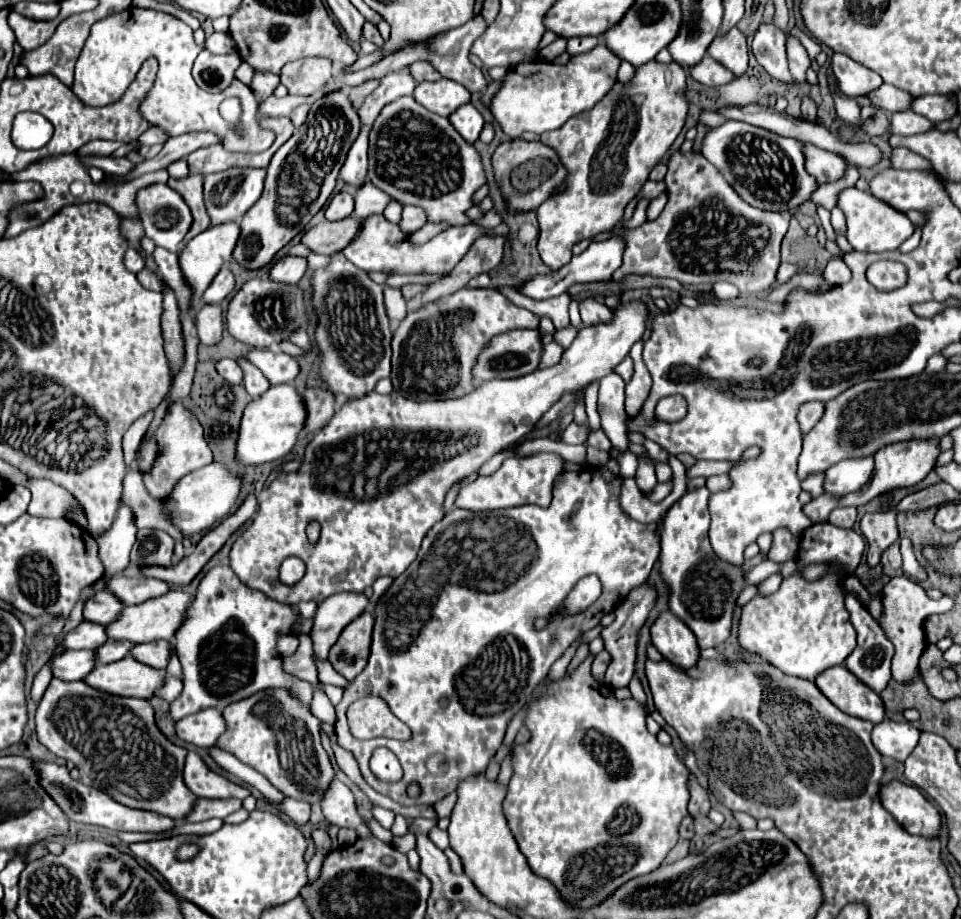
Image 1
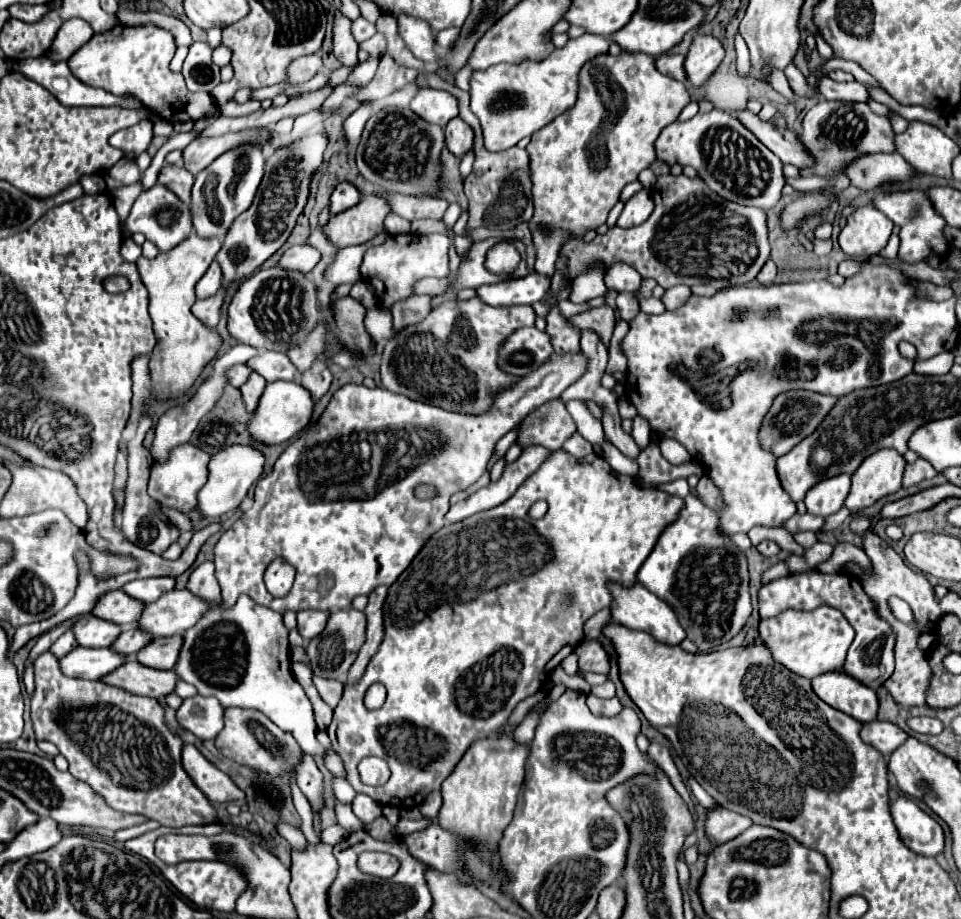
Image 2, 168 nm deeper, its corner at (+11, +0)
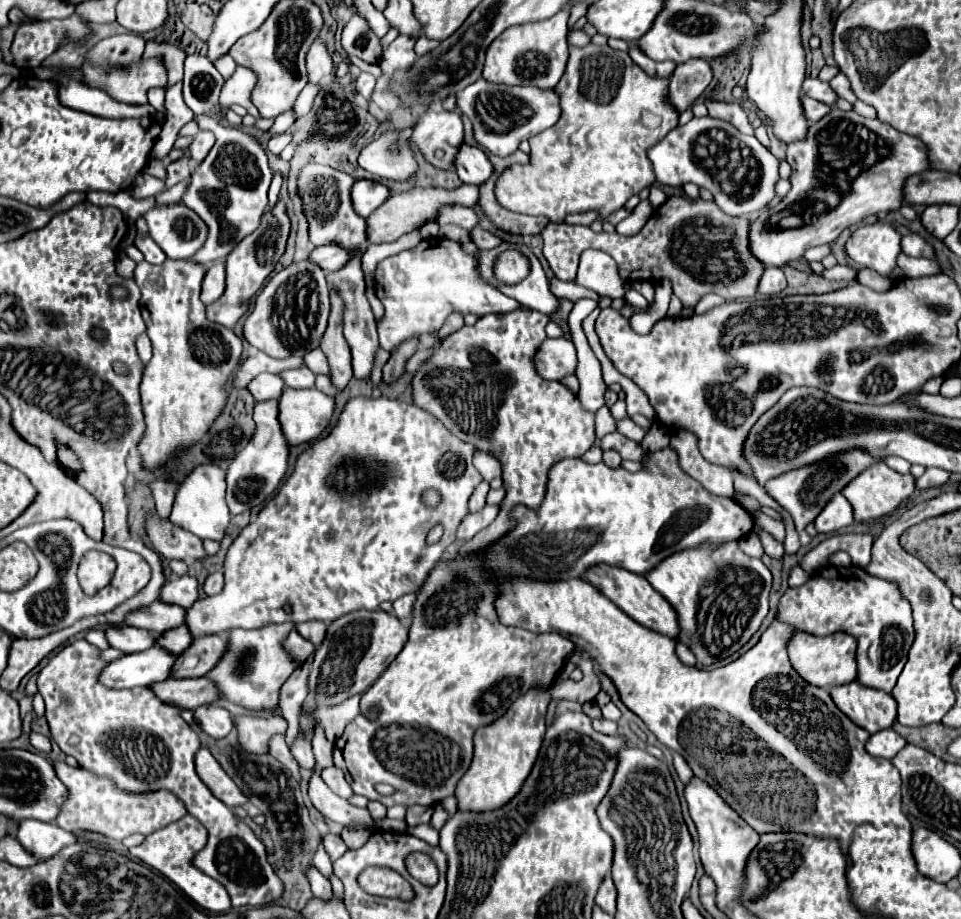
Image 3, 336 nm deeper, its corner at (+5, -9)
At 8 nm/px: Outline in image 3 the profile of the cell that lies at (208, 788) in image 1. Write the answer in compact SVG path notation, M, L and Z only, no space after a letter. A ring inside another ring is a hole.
M201 747L195 755L197 775L205 781L205 785L211 789L211 793L221 799L227 807L245 805L247 797L241 793L241 789L231 781L231 777L221 769L221 765L215 761L215 757L209 753L209 749Z

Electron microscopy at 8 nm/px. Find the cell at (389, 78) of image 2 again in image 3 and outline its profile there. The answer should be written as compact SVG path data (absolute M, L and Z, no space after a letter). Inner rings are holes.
M399 35L385 51L383 51L383 57L379 61L381 69L383 69L383 77L377 81L377 91L385 91L389 87L389 79L393 77L393 73L397 69L409 69L417 55L413 51L413 45L415 45L415 37L407 37L407 35Z

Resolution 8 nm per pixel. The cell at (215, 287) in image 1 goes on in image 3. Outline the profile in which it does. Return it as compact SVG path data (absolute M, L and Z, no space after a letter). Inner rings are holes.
M215 261L203 277L203 291L201 291L201 301L205 305L217 301L225 291L225 261Z

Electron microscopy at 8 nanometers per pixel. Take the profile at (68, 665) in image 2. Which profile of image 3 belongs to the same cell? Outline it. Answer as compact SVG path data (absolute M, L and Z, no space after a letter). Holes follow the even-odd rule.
M153 647L143 653L131 653L123 659L111 661L101 675L101 683L113 689L121 687L137 687L137 685L153 685L159 681L167 681L171 677L177 655L167 653L167 649Z

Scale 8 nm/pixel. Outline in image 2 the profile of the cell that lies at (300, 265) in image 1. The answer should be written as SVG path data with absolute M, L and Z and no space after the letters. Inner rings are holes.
M301 244L301 246L291 246L289 250L285 250L285 254L281 256L279 260L279 268L285 268L285 270L297 270L297 272L311 272L315 268L315 264L321 260L321 254L307 246L307 244Z

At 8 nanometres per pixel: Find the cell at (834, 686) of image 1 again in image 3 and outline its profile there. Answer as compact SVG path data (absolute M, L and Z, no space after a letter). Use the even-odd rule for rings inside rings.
M857 681L831 689L835 705L859 727L877 733L895 723L897 701L891 693L883 693Z

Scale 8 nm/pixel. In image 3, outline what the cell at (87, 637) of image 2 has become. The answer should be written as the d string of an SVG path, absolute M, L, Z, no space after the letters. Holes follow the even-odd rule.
M129 625L109 627L107 639L115 649L121 649L125 653L137 653L137 651L145 651L157 645L157 635L153 631L137 629Z

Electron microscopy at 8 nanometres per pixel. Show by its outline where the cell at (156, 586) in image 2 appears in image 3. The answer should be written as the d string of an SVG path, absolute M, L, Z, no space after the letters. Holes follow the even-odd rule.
M189 575L173 577L173 581L163 585L161 589L161 601L165 603L191 607L197 599L199 599L199 583L195 577L189 577Z

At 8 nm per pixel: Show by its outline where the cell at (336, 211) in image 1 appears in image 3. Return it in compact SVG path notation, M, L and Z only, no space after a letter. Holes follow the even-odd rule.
M369 179L357 181L351 191L353 207L361 217L369 217L379 205L383 205L383 201L387 201L389 195L391 195L389 187L377 181L369 181Z

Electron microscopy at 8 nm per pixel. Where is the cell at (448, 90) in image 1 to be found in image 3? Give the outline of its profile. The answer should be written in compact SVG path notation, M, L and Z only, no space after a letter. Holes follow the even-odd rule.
M425 111L413 129L411 141L419 153L437 169L453 169L455 153L463 143L463 123L457 111Z

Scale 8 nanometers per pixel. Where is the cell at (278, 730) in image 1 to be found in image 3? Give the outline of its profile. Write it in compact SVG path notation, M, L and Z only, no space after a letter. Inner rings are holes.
M279 715L269 719L257 717L235 717L235 725L239 731L239 745L249 753L267 753L269 739L273 733L285 733L287 721Z

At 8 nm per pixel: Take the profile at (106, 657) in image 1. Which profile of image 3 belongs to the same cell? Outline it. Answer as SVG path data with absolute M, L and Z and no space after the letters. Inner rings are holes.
M183 625L177 629L169 629L165 633L159 635L159 647L171 651L171 653L183 653L183 649L187 649L193 641L191 631Z

